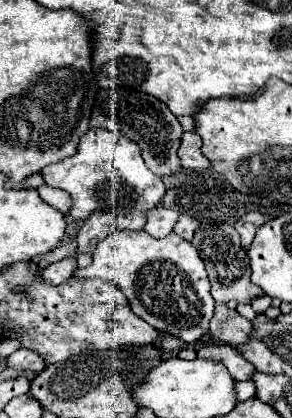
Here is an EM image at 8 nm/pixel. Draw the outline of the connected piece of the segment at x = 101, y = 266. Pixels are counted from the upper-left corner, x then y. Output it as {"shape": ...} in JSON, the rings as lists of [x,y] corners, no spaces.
{"shape":[[[113,230],[93,250],[93,262],[87,268],[77,268],[79,278],[105,278],[123,290],[131,310],[145,322],[169,332],[183,342],[195,342],[209,328],[215,300],[209,294],[209,280],[203,260],[191,242],[177,234],[161,240],[147,232]]]}

